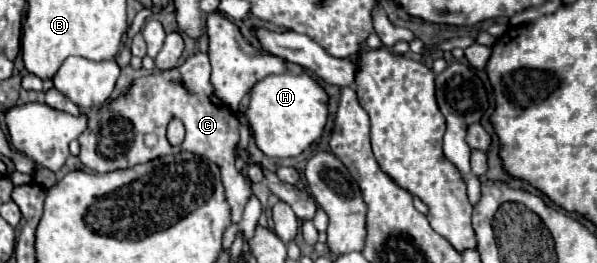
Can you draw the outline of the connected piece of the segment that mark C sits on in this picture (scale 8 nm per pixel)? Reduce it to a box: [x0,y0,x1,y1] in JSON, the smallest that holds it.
[78,51,252,223]

